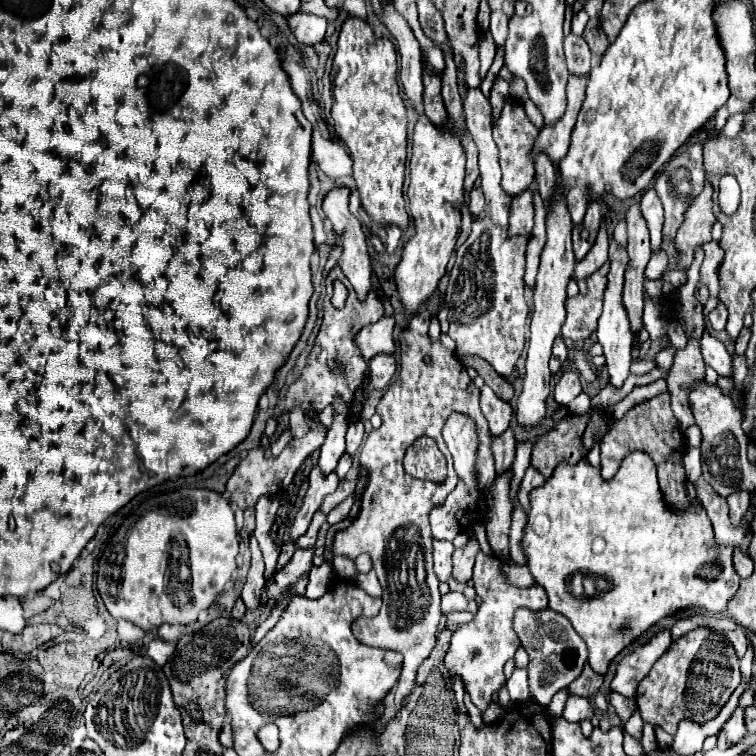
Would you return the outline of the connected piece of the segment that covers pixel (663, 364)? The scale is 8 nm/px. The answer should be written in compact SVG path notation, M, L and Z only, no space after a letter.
M668 346L664 350L660 350L660 354L656 356L656 368L668 372L672 368L672 362L674 362L674 354L676 354L676 348L674 346Z

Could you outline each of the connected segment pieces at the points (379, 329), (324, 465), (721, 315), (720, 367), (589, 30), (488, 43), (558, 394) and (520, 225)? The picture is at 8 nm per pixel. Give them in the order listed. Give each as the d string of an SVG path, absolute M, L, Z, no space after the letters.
M384 316L378 322L362 328L356 336L356 346L366 362L378 354L394 354L394 316Z
M336 400L332 404L332 408L334 408L334 424L328 430L328 436L326 436L326 440L320 448L320 460L318 460L318 468L324 476L334 472L336 466L338 466L338 460L342 458L342 454L344 454L344 436L346 436L346 428L348 428L346 416L348 416L350 406L344 404L342 400Z
M718 302L718 306L708 314L708 322L714 330L724 330L724 324L726 324L726 318L728 318L728 310L722 302Z
M708 332L702 336L702 356L704 362L718 372L718 376L734 378L734 368L732 368L732 356L726 352L724 344L716 338L712 338Z
M594 16L594 18L590 18L588 20L588 24L586 24L586 30L584 30L584 40L588 42L588 46L590 46L590 50L592 50L592 60L594 60L594 64L602 58L602 54L606 52L606 48L610 46L610 40L606 38L606 34L604 34L604 30L600 28L600 20Z
M489 32L484 33L479 42L480 75L485 77L496 54L496 43Z
M562 372L554 388L554 400L558 406L568 406L580 392L582 392L582 386L580 386L578 372Z
M532 190L518 194L512 200L510 212L510 232L512 236L530 236L534 226L534 204L532 204Z

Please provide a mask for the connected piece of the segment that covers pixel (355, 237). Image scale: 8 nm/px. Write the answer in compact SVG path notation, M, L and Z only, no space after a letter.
M334 188L326 200L324 200L324 214L326 218L332 222L332 228L334 232L338 234L340 238L340 244L344 246L344 252L342 252L342 260L340 260L340 268L344 272L344 276L350 280L352 288L356 290L358 294L358 300L364 302L368 292L372 290L372 268L370 268L370 254L368 254L368 244L366 244L366 234L362 230L362 224L358 222L358 218L354 218L348 210L348 194L350 190L348 188Z

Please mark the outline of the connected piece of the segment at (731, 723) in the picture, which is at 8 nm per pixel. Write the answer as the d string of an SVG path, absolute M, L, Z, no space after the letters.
M744 706L736 708L732 718L724 724L722 732L718 734L718 748L730 748L734 744L738 744L744 736L746 736L746 724L744 724Z

